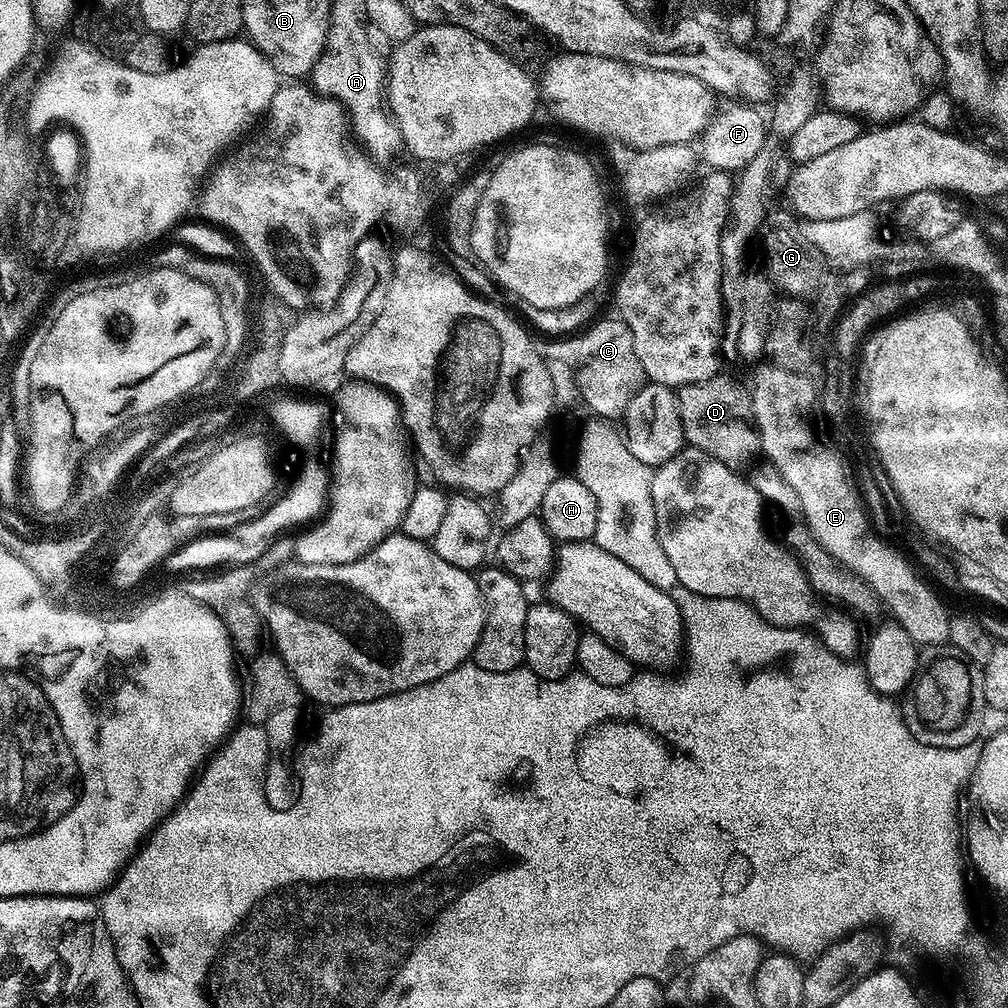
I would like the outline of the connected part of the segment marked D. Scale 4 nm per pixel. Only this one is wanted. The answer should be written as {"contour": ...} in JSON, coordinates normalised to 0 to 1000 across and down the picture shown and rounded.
{"contour":[[[719,371],[705,373],[702,377],[697,377],[691,381],[683,381],[671,389],[673,403],[677,411],[677,427],[680,438],[686,443],[691,444],[705,454],[716,458],[716,462],[737,465],[737,460],[745,458],[755,447],[754,432],[751,429],[750,417],[746,411],[746,390],[741,384],[739,386],[730,377],[725,377]]]}

